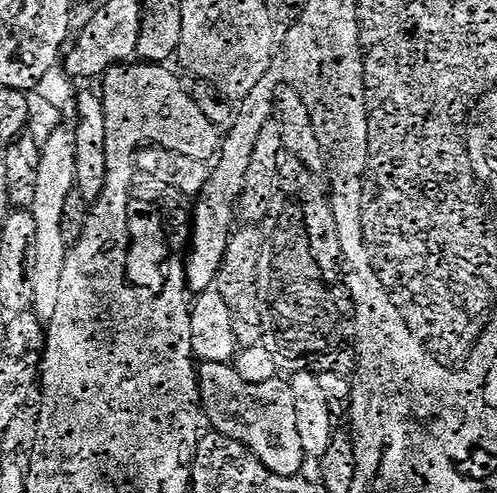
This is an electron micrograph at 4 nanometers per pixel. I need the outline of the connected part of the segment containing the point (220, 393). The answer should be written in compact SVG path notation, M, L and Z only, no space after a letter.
M201 363L198 368L198 404L207 423L209 420L219 435L230 440L240 436L238 443L245 444L262 462L268 460L265 466L272 464L269 470L274 474L299 476L302 472L300 467L306 464L306 457L302 450L302 438L298 438L292 390L289 381L282 379L262 382L264 388L272 388L272 396L264 400L264 396L256 396L256 392L252 392L252 385L248 382L231 375L228 377L224 370L214 371L213 365Z

